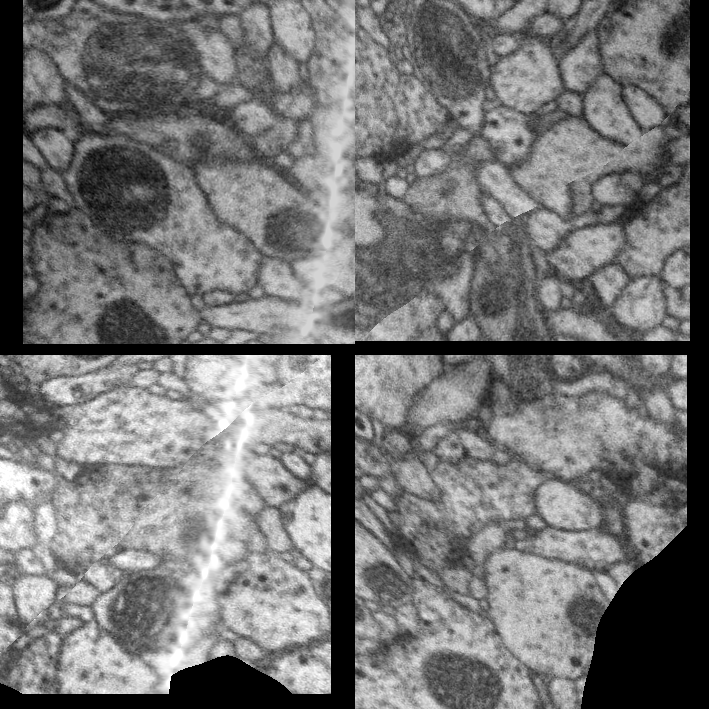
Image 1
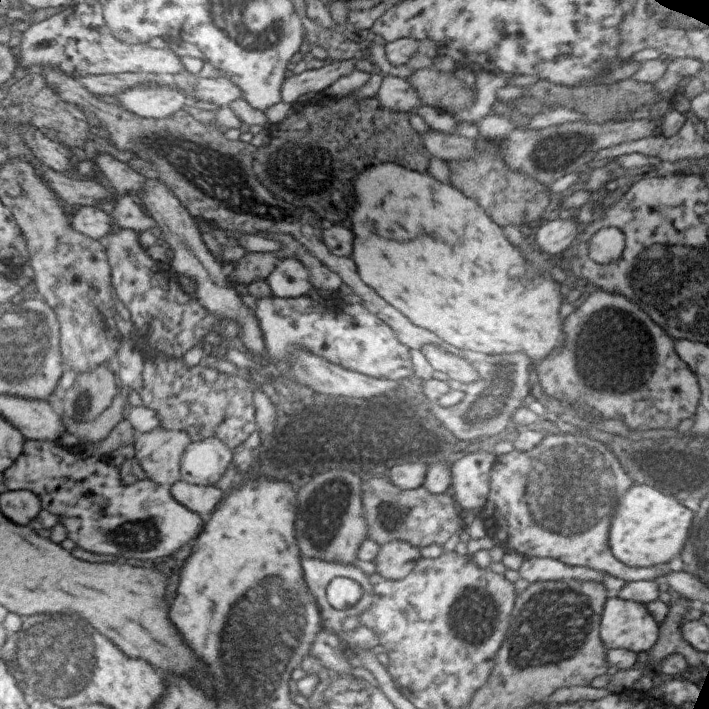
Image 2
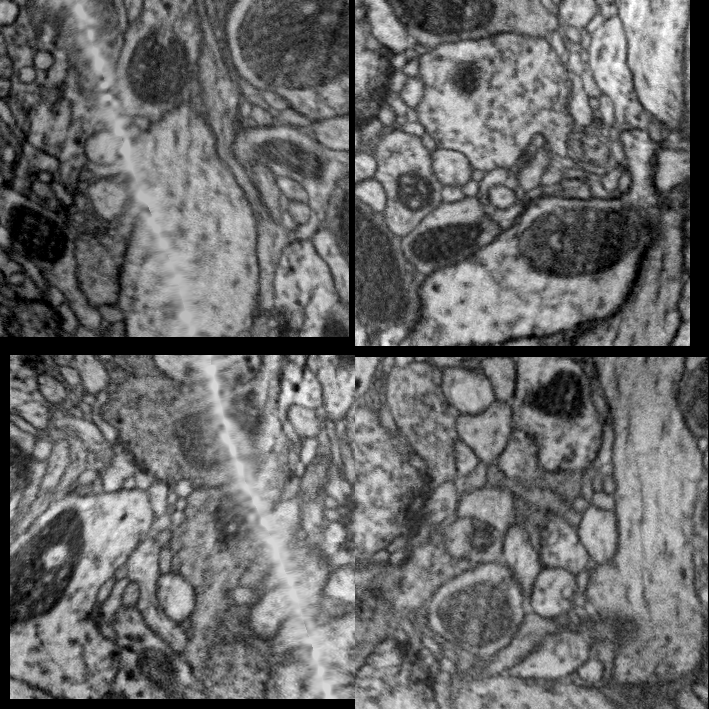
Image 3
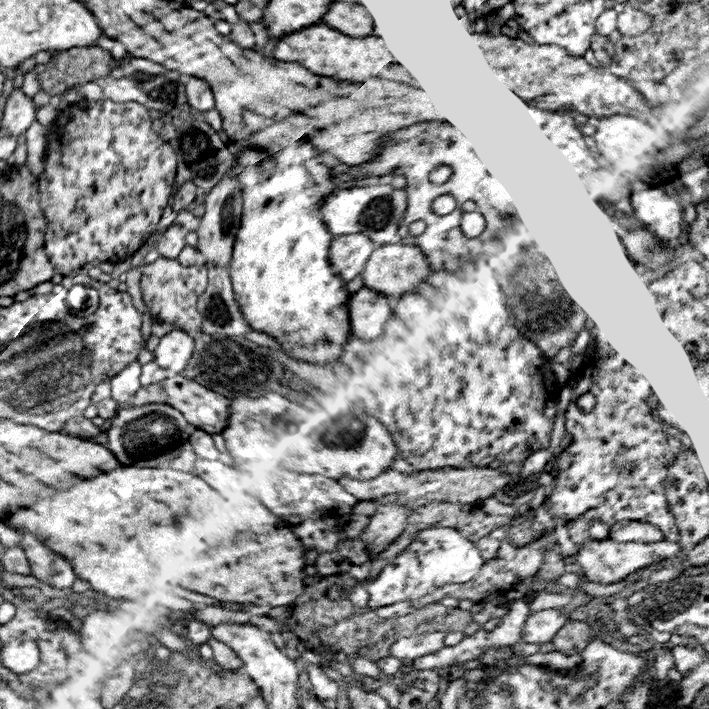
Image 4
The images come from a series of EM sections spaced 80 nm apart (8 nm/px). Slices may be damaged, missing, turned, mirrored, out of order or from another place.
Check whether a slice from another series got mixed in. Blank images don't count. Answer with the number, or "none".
1

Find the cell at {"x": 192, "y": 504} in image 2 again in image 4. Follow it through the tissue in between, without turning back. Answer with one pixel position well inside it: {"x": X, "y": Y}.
{"x": 350, "y": 253}

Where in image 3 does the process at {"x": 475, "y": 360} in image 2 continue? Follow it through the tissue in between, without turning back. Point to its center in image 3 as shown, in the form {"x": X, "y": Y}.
{"x": 293, "y": 153}

